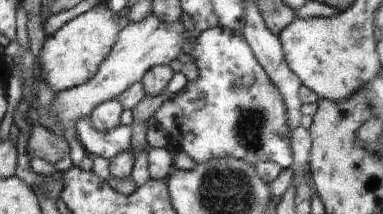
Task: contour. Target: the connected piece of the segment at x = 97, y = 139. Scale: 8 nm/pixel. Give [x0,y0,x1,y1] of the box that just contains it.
[74,118,132,161]

